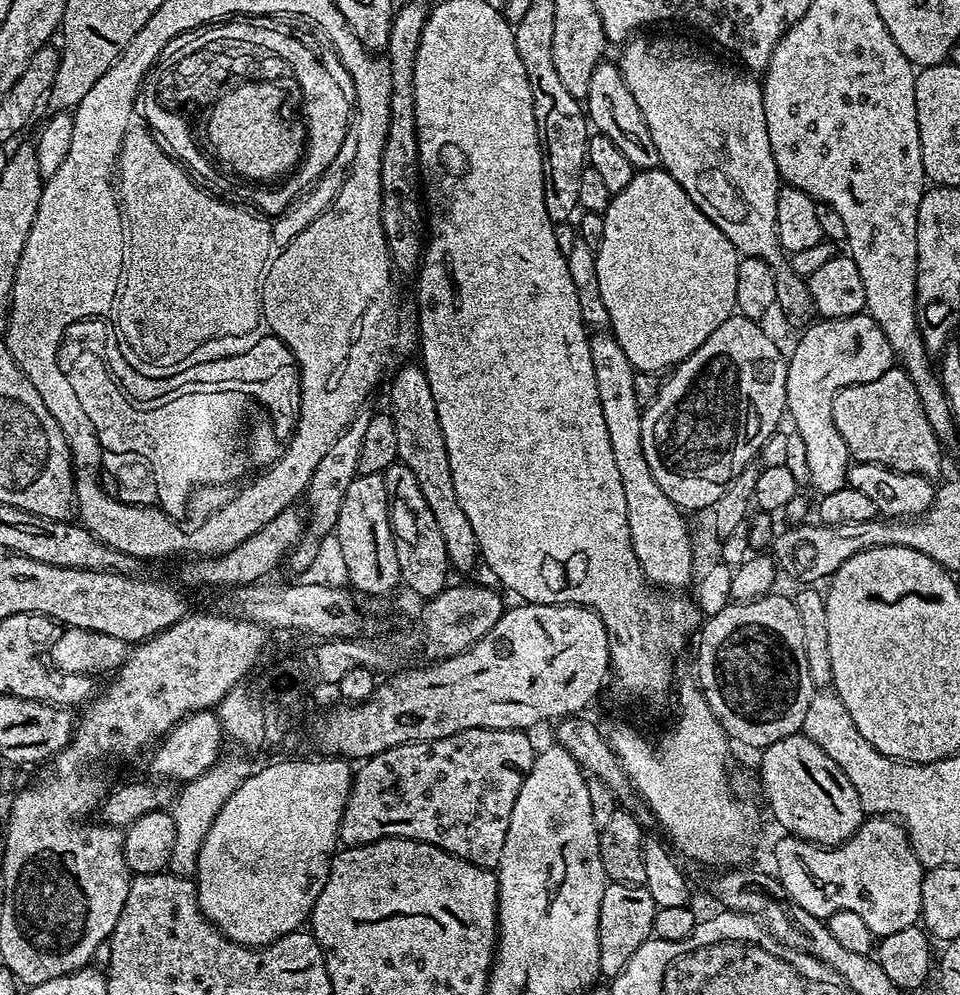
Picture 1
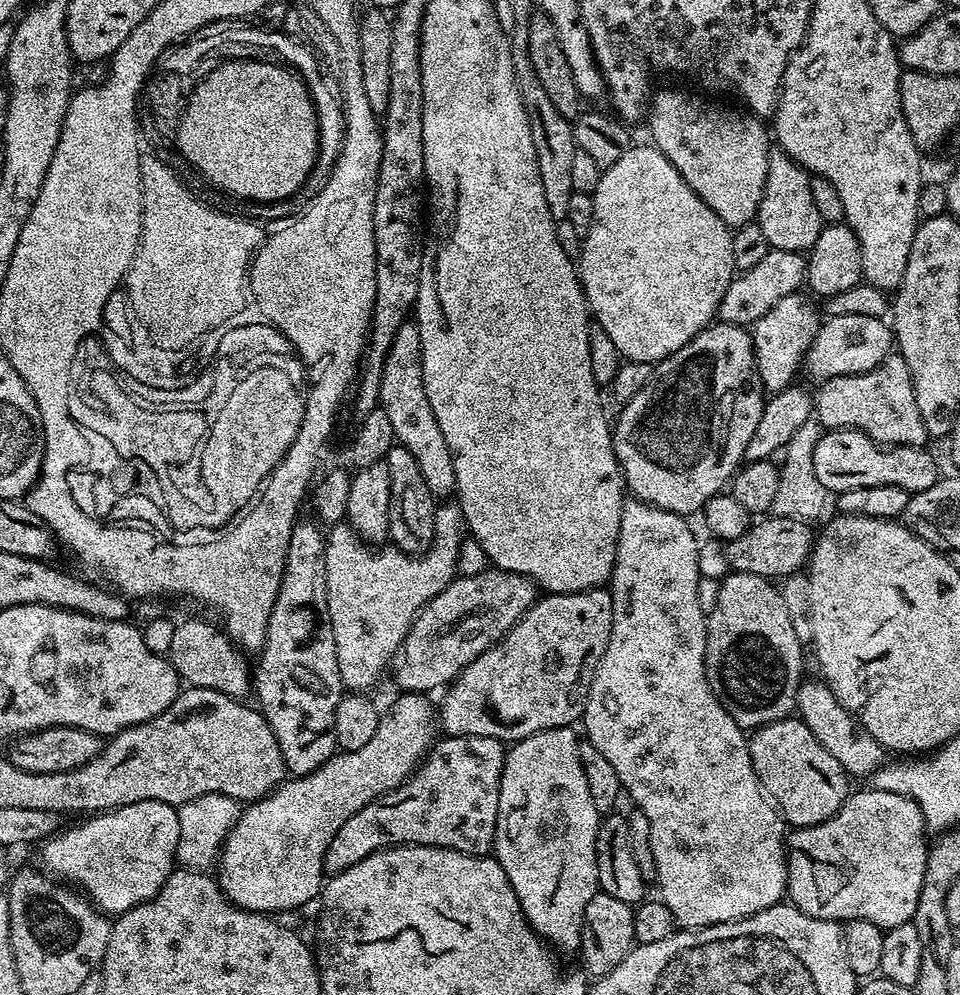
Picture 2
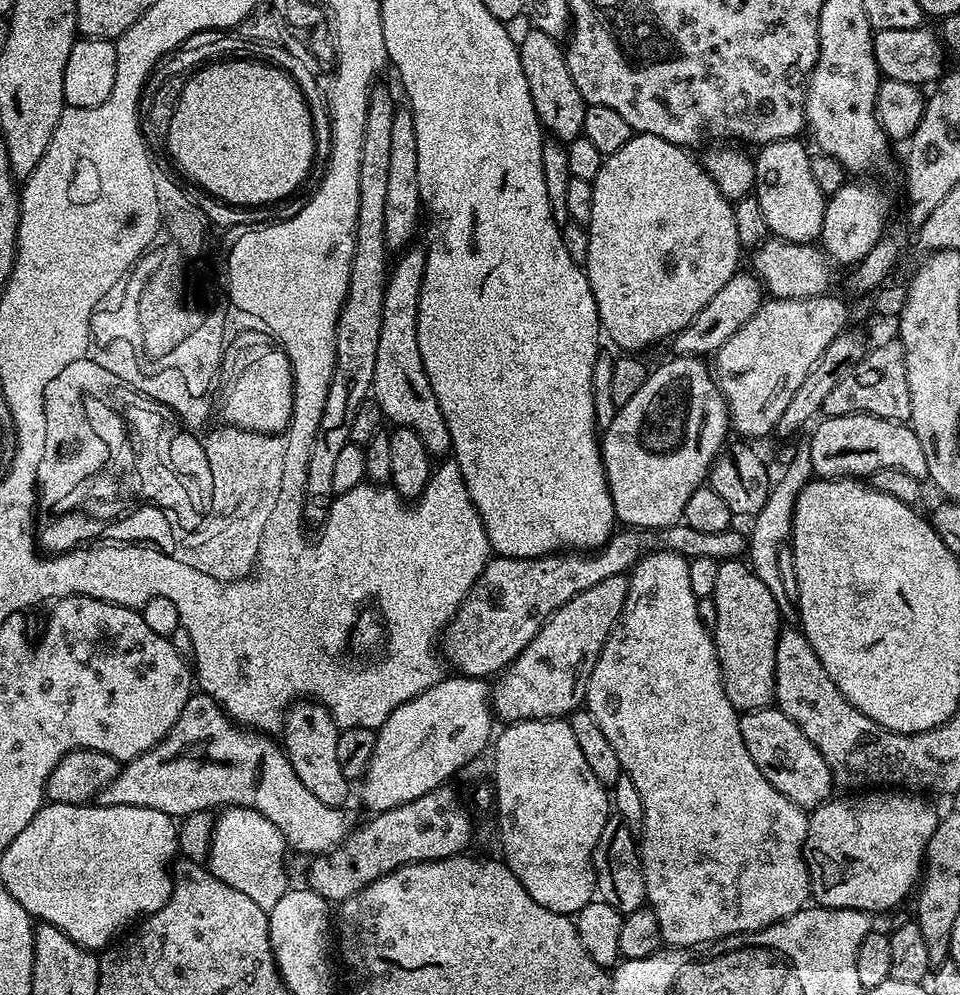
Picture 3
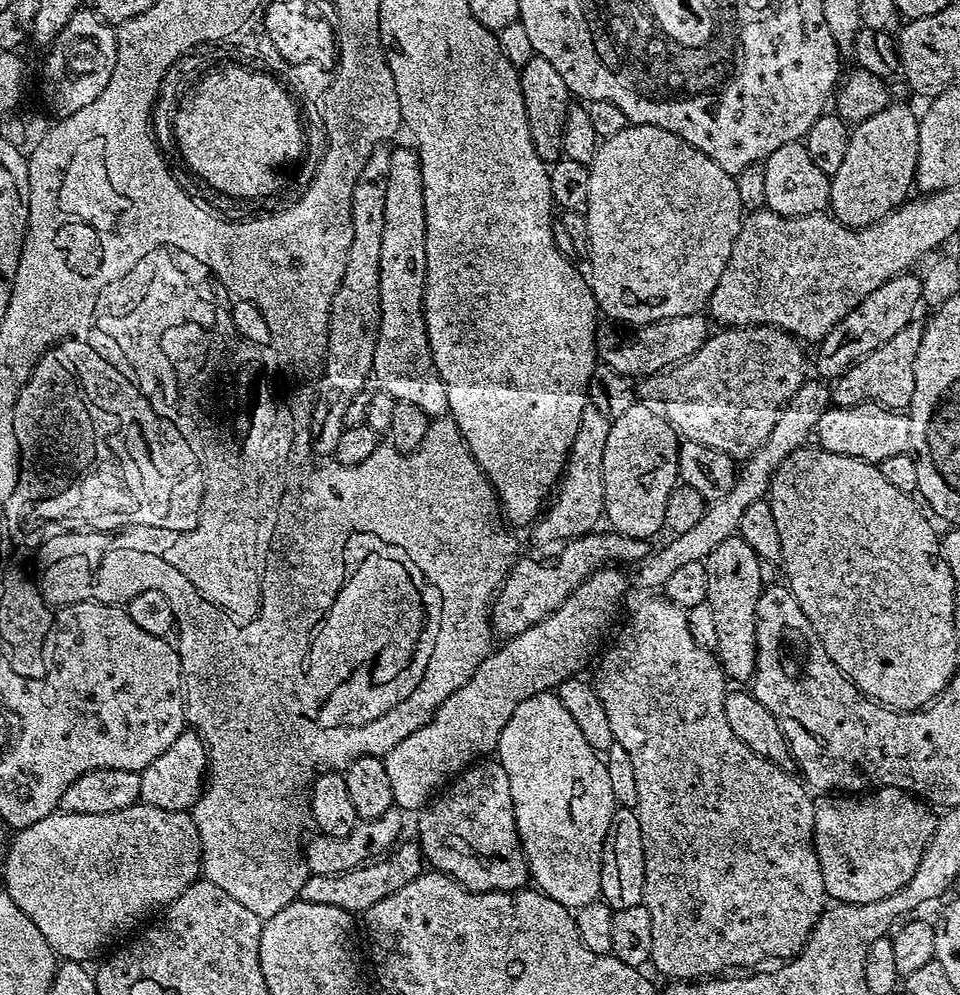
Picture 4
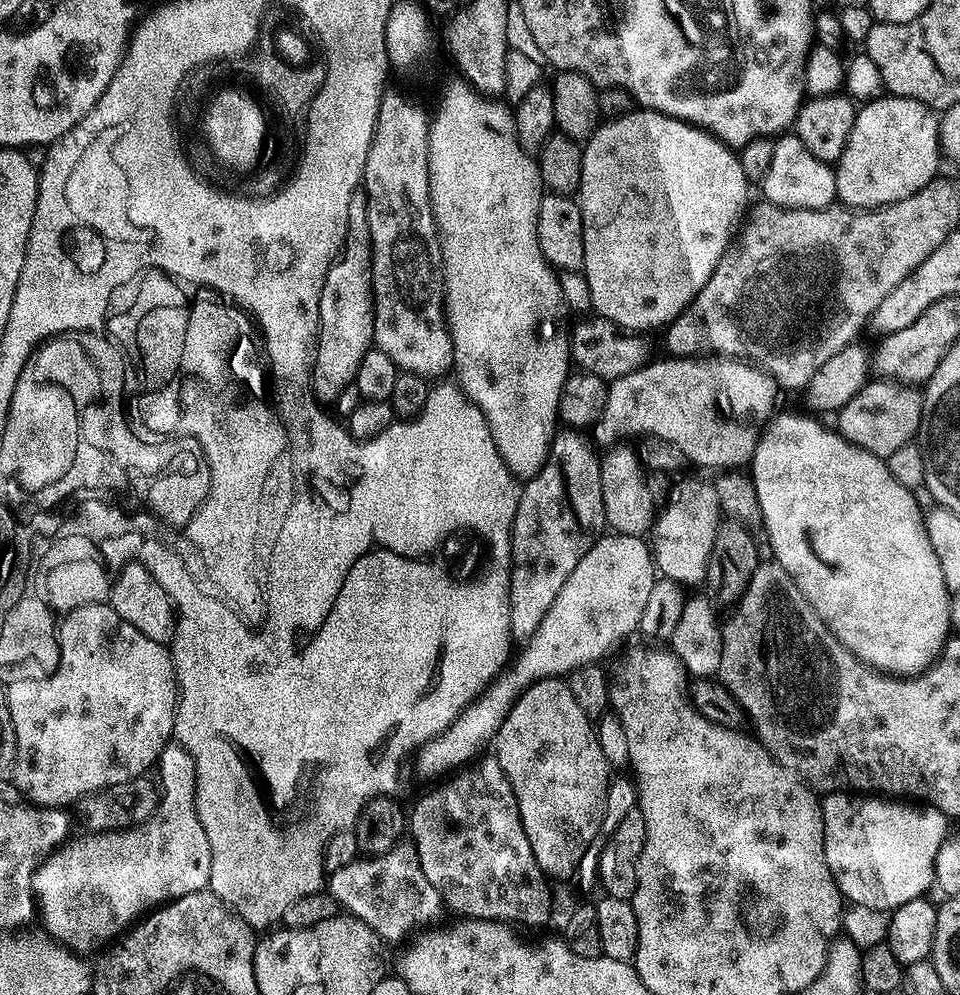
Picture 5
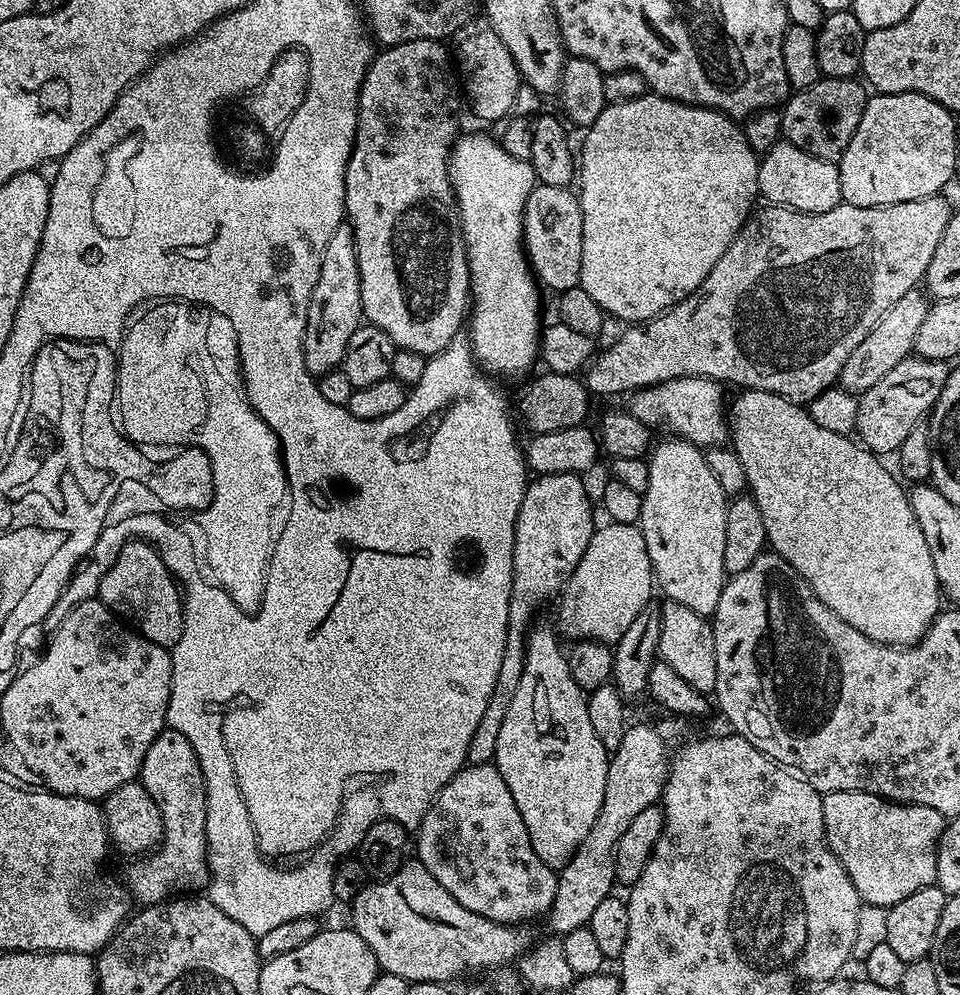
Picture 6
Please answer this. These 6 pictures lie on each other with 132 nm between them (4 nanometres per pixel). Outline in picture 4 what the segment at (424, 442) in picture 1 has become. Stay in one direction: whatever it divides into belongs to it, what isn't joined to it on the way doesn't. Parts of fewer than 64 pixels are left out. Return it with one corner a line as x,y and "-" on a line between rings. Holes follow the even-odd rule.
408,146
392,148
390,178
386,182
386,223
382,229
382,266
380,267
380,329
374,346
374,380
401,404
418,406
430,418
449,415
446,386
434,366
424,321
426,286
426,214
420,153

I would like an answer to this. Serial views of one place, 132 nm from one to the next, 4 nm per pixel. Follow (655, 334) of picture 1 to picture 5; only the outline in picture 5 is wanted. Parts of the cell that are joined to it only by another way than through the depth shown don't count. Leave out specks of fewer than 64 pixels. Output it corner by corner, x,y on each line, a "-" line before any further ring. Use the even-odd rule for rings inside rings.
633,110
617,120
605,119
594,135
583,145
582,182
578,193
578,203
584,227
584,267
582,278
590,286
590,298
595,315
604,316
611,324
621,330
648,330
644,328
660,328
677,320
686,310
686,306
710,282
710,274
718,266
722,254
732,243
749,207
748,188
750,181
742,174
740,157
717,136
711,136
702,128
688,124
673,116
661,112

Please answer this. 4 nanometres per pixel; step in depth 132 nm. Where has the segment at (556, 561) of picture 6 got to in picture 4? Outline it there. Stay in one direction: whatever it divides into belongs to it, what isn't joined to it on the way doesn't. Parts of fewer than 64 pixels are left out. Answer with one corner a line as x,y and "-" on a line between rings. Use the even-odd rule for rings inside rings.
587,407
582,414
582,422
578,422
578,434
574,436
572,449
568,451
566,471
562,483
555,489
550,503
545,507
541,517
534,525
536,536
542,543
551,545
553,542
573,540
575,536
585,536
597,527
596,524
604,516
604,483
602,482
602,450
606,450
606,438
610,434
612,420
597,408

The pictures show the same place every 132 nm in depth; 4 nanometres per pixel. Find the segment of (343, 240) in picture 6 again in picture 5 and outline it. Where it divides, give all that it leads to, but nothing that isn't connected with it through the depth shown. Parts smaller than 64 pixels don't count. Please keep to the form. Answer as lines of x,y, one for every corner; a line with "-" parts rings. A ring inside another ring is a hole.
357,190
350,198
350,210
346,222
346,238
340,255
326,274
322,294
318,302
320,337
316,339
316,358
312,366
312,392
317,404
335,405
338,394
346,386
356,383
358,366
366,358
374,341
374,314
372,301
372,243
370,242
370,214
368,195

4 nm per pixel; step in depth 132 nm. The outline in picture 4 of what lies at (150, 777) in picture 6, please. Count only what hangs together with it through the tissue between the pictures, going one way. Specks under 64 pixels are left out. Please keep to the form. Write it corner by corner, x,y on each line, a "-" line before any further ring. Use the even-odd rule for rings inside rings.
139,802
110,814
70,814
57,810
13,836
16,837
4,860
3,891
42,930
42,938
64,960
88,962
119,932
167,908
201,875
202,845
196,835
196,823
188,812
158,810

